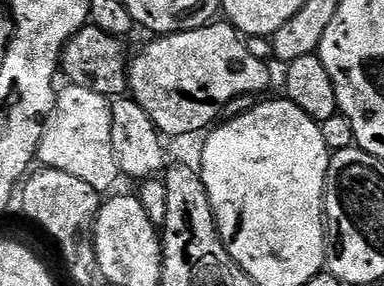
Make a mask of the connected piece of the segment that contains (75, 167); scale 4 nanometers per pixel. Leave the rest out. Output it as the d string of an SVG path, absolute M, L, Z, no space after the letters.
M70 83L64 86L64 89L62 86L58 90L55 109L45 122L38 164L48 169L65 171L65 175L77 175L77 179L89 183L89 187L96 189L99 194L110 194L114 190L111 188L121 181L117 159L113 155L111 101L97 95L97 91L89 91L89 87Z

